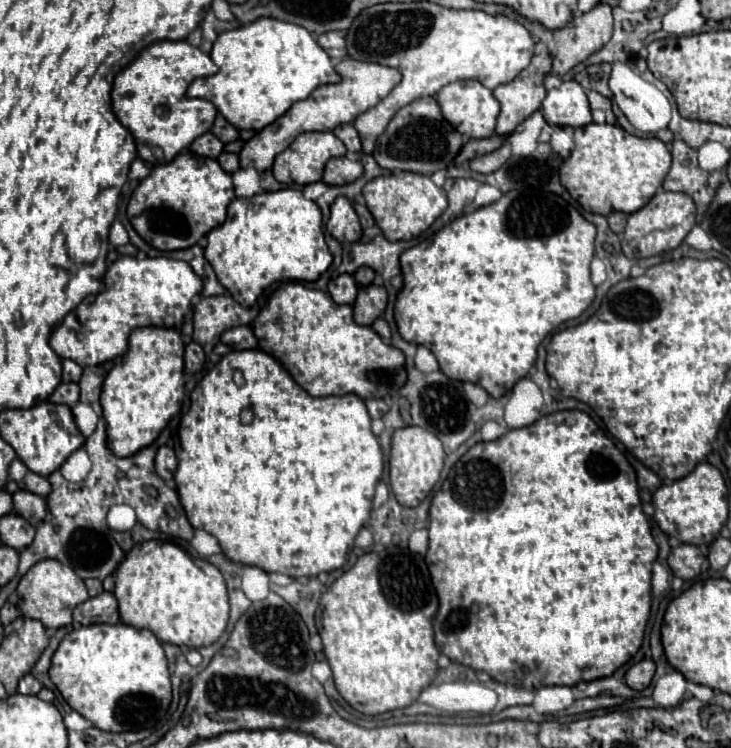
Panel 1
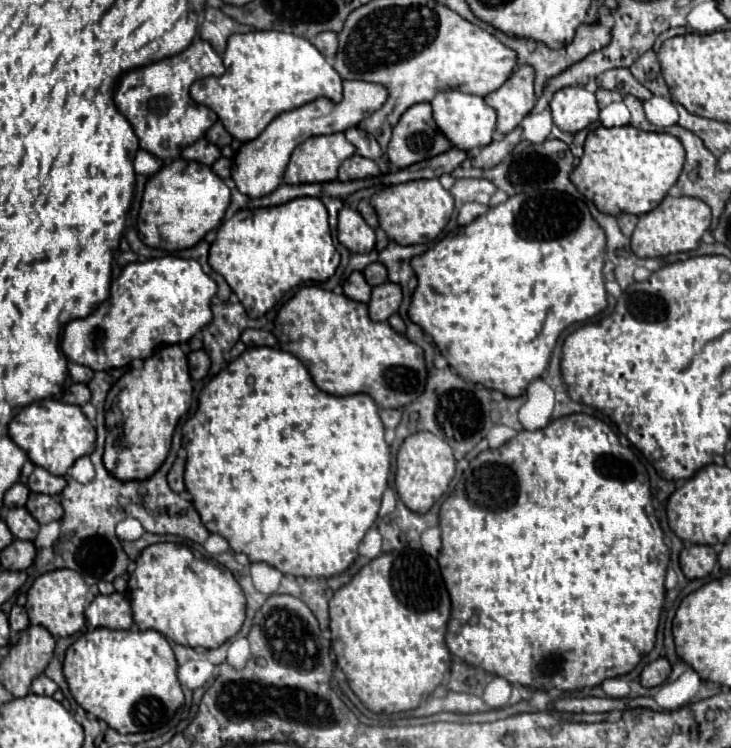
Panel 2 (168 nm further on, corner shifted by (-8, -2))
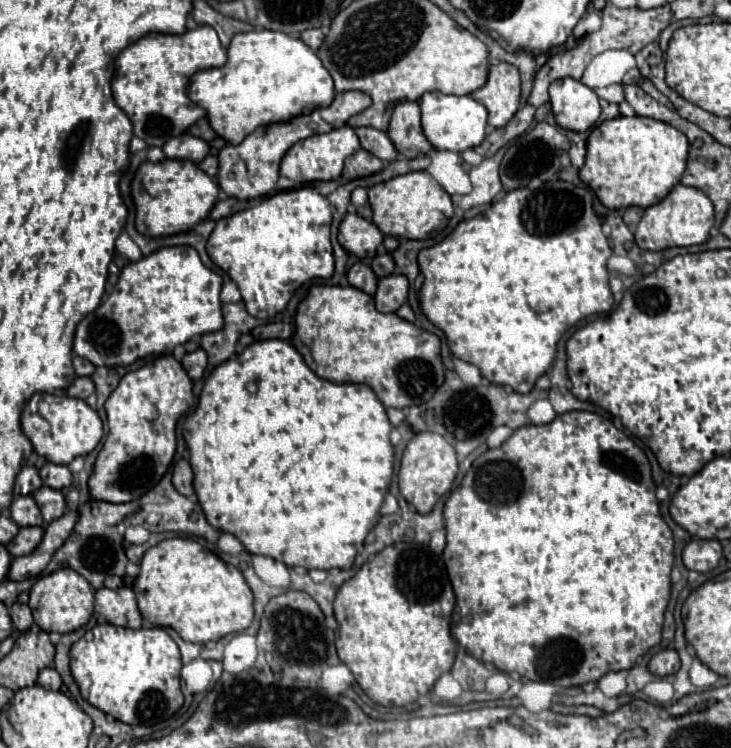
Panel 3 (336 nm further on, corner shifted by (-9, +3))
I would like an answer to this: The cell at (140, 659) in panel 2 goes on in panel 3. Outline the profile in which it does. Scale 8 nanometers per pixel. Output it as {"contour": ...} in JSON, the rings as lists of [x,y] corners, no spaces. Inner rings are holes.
{"contour":[[[97,624],[71,648],[71,674],[85,702],[125,724],[153,726],[183,706],[179,688],[181,654],[163,628],[119,628]]]}

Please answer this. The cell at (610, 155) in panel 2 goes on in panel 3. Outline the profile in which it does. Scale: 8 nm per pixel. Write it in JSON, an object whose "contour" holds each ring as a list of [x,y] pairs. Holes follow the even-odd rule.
{"contour":[[[619,116],[605,120],[591,130],[579,178],[597,194],[601,204],[611,210],[629,206],[649,208],[661,202],[681,180],[687,152],[689,142],[681,130],[653,118]]]}

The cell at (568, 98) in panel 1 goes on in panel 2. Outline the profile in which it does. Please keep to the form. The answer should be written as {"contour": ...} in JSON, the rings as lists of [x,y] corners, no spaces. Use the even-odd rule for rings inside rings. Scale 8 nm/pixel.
{"contour":[[[580,85],[564,87],[550,101],[552,119],[564,133],[578,133],[598,121],[598,103],[594,93]]]}

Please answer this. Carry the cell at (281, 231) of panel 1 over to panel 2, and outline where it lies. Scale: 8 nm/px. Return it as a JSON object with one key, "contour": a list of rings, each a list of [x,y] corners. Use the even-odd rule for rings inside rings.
{"contour":[[[300,197],[278,207],[236,211],[234,217],[218,227],[216,239],[210,245],[208,263],[228,281],[246,313],[258,319],[268,313],[286,291],[302,283],[328,281],[340,263],[340,255],[332,243],[324,203],[316,197]]]}

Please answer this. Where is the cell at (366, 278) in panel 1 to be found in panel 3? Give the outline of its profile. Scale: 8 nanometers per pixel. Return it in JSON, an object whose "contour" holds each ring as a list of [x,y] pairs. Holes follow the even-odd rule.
{"contour":[[[379,252],[379,254],[371,260],[371,270],[375,272],[375,276],[377,276],[377,278],[393,274],[393,272],[395,272],[393,258],[391,258],[387,252]]]}

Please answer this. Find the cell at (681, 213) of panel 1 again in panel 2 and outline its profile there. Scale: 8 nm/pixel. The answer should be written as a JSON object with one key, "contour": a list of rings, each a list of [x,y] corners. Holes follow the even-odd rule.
{"contour":[[[666,197],[654,211],[640,215],[640,221],[632,233],[632,251],[638,257],[666,257],[668,253],[694,251],[704,231],[710,227],[710,209],[704,201],[694,197]]]}

